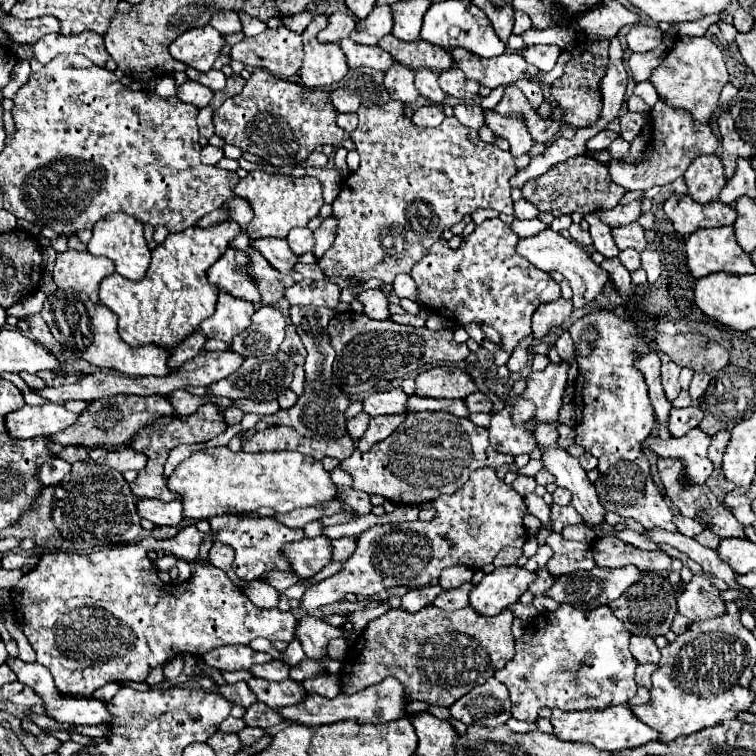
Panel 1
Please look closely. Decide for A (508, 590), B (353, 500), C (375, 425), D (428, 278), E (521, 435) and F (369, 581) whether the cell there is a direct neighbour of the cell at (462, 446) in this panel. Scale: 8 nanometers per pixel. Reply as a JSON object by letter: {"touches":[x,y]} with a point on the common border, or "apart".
{"A":"apart","B":{"touches":[360,490]},"C":{"touches":[384,438]},"D":"apart","E":{"touches":[495,449]},"F":{"touches":[465,481]}}

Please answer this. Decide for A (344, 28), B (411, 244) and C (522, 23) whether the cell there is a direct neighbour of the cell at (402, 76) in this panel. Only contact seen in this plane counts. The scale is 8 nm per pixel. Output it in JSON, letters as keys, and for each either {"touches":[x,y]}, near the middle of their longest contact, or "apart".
{"A":"apart","B":{"touches":[398,100]},"C":"apart"}

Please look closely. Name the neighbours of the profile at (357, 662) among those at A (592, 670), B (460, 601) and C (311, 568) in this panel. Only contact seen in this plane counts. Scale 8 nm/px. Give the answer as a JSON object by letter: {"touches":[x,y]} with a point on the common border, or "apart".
{"A":{"touches":[508,660]},"B":{"touches":[448,610]},"C":"apart"}

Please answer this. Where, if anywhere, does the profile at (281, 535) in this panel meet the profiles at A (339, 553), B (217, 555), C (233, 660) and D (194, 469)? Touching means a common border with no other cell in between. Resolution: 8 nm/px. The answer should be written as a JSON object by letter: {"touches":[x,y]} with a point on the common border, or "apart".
{"A":"apart","B":{"touches":[229,546]},"C":"apart","D":{"touches":[229,512]}}

